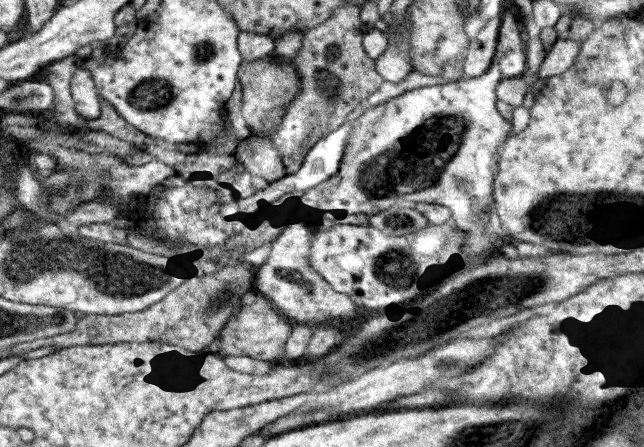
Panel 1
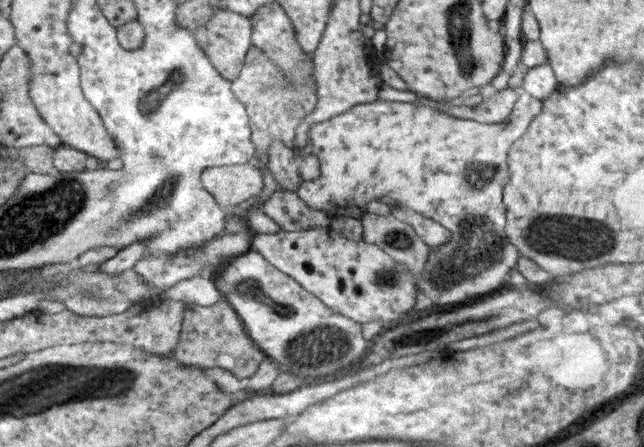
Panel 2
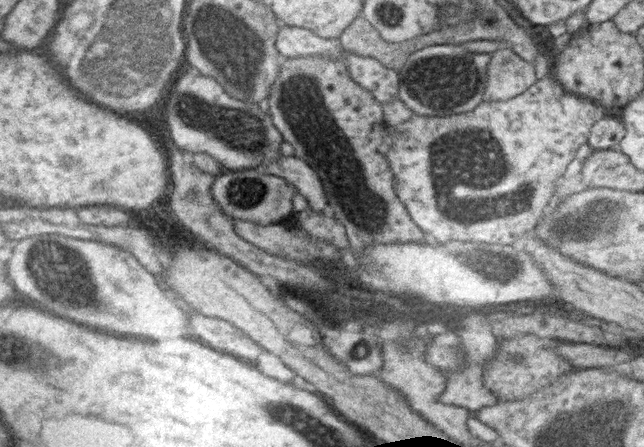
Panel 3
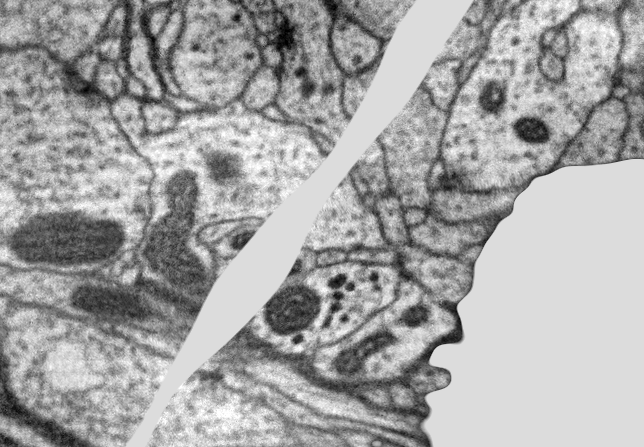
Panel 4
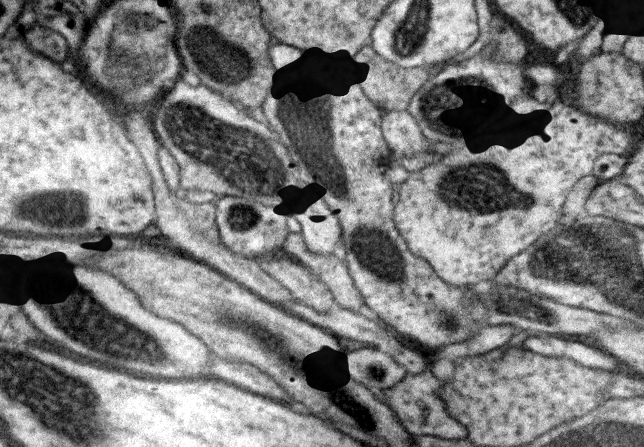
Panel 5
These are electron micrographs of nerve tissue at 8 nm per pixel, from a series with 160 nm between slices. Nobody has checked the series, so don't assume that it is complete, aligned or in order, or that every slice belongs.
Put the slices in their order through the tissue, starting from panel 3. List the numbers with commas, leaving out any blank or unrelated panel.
3, 5, 1, 4, 2

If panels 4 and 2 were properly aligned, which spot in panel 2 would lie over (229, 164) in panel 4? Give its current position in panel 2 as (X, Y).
(426, 151)

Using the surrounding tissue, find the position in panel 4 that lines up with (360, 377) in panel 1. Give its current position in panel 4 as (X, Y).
(311, 409)

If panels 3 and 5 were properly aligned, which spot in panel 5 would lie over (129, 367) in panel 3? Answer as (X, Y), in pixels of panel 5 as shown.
(120, 386)

